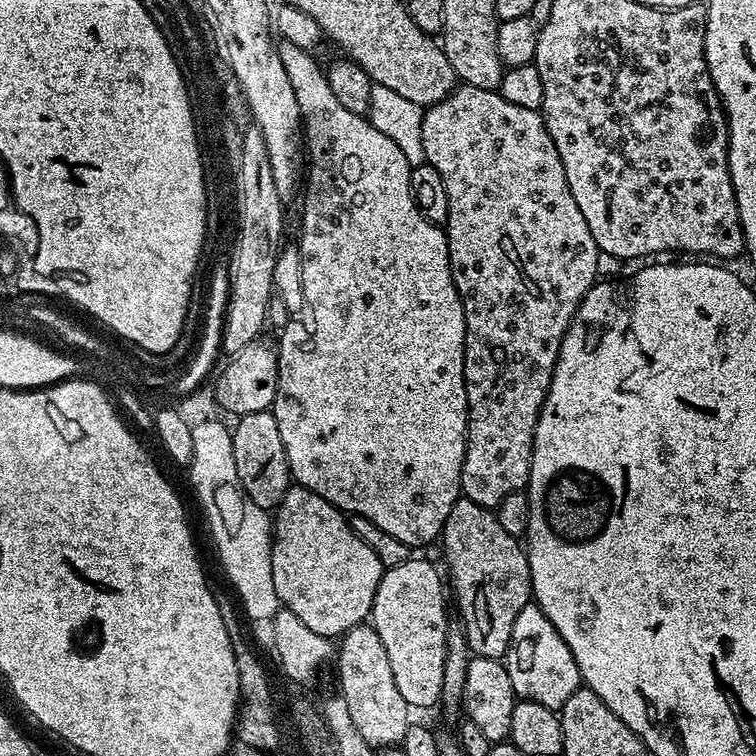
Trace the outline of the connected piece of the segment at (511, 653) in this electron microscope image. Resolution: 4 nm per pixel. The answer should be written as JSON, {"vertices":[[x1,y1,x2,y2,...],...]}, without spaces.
{"vertices":[[535,602,522,606,518,619,514,622,512,641,508,647,506,657,510,682,514,686,517,697,530,702,538,702,547,708,559,710,581,687,578,662,574,662,574,654,570,654,570,646,562,642,562,634,554,630,554,622,542,614,540,607]]}

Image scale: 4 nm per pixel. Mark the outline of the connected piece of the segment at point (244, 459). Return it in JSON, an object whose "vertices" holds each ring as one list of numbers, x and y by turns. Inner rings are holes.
{"vertices":[[271,411,251,412,239,417,232,428,234,442,234,466,238,466,238,478,248,497,259,508,275,510,290,487,290,473,286,446,282,446,282,434,278,434,278,422]]}

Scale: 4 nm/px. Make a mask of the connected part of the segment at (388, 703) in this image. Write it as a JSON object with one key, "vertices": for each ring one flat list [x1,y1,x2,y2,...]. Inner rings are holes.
{"vertices":[[365,622,339,637,338,644,340,653,337,651,334,656,336,672,340,675,338,692,346,700,354,726,372,749,399,745,410,723,410,709,394,682,390,658,386,655,386,646,382,646,382,638,378,638,371,623]]}

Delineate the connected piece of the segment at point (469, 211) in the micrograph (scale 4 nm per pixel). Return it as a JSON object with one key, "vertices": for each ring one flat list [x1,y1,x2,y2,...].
{"vertices":[[469,84,457,86,452,89,451,94,445,100,424,108,422,150,427,164,434,166,434,170,438,170,438,175,446,185,448,257,452,263,454,286,460,295,466,322,464,385,468,403,468,441,462,466,460,490,463,499,478,502,478,506,495,510,499,508,502,498,506,498,506,494,523,492,528,487,534,430,540,417,540,408,544,405,544,399,550,390,552,371,558,362,562,338,582,298,592,289,592,285,597,283,596,271,600,268,602,253,600,247,594,242,594,234,590,234,590,226,586,226,586,218,582,218,582,210,578,210,578,202,574,202,574,194,570,194,570,186,566,182,566,170,562,170,562,158,558,158,558,146,554,146,554,138,550,138,540,112,526,110,526,106,514,106,514,102,506,102,506,98,502,98,496,90,482,90,478,86]]}

